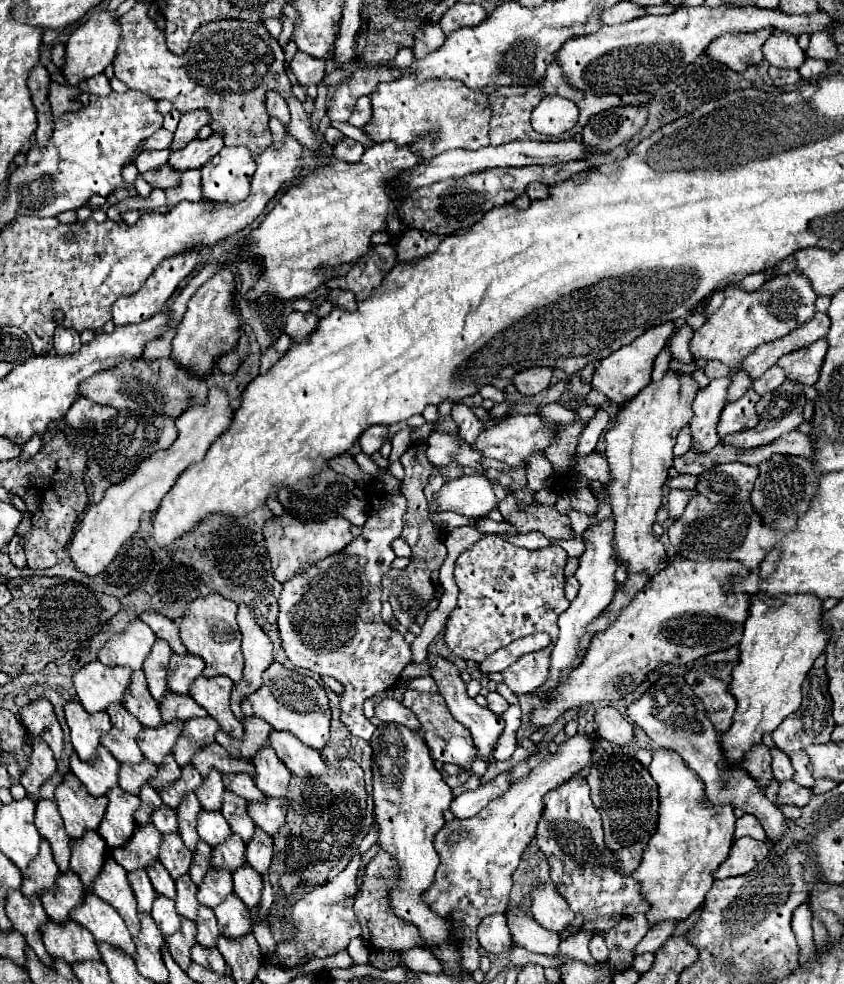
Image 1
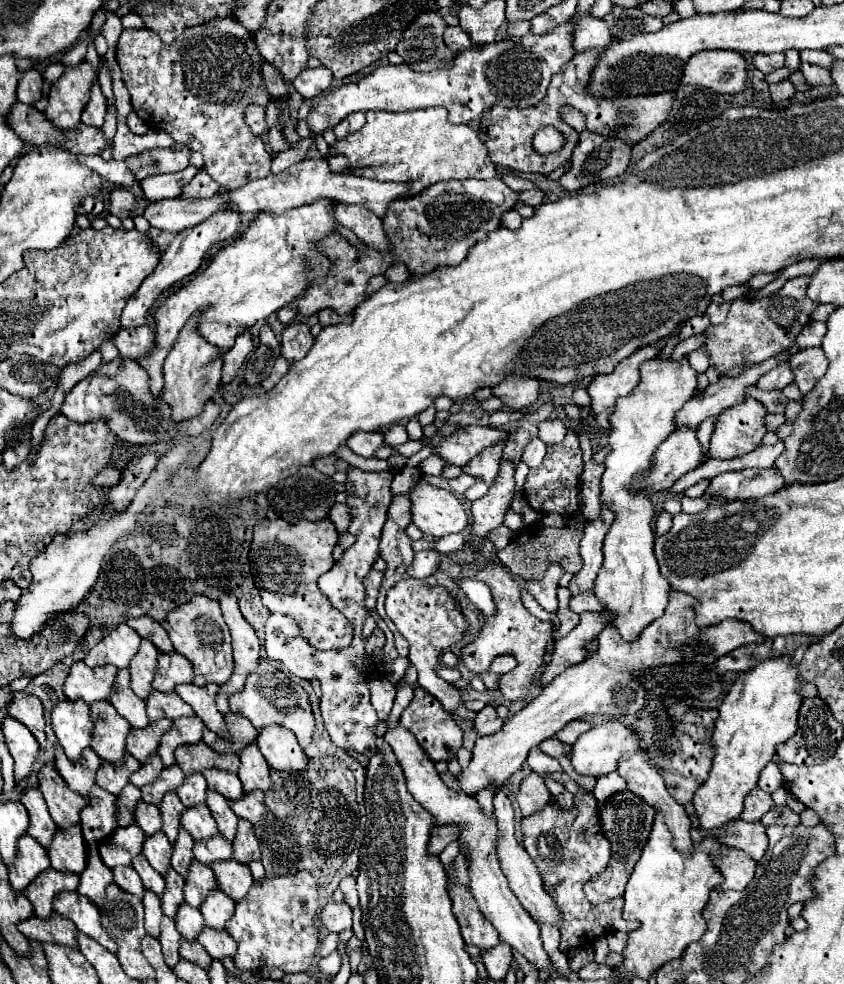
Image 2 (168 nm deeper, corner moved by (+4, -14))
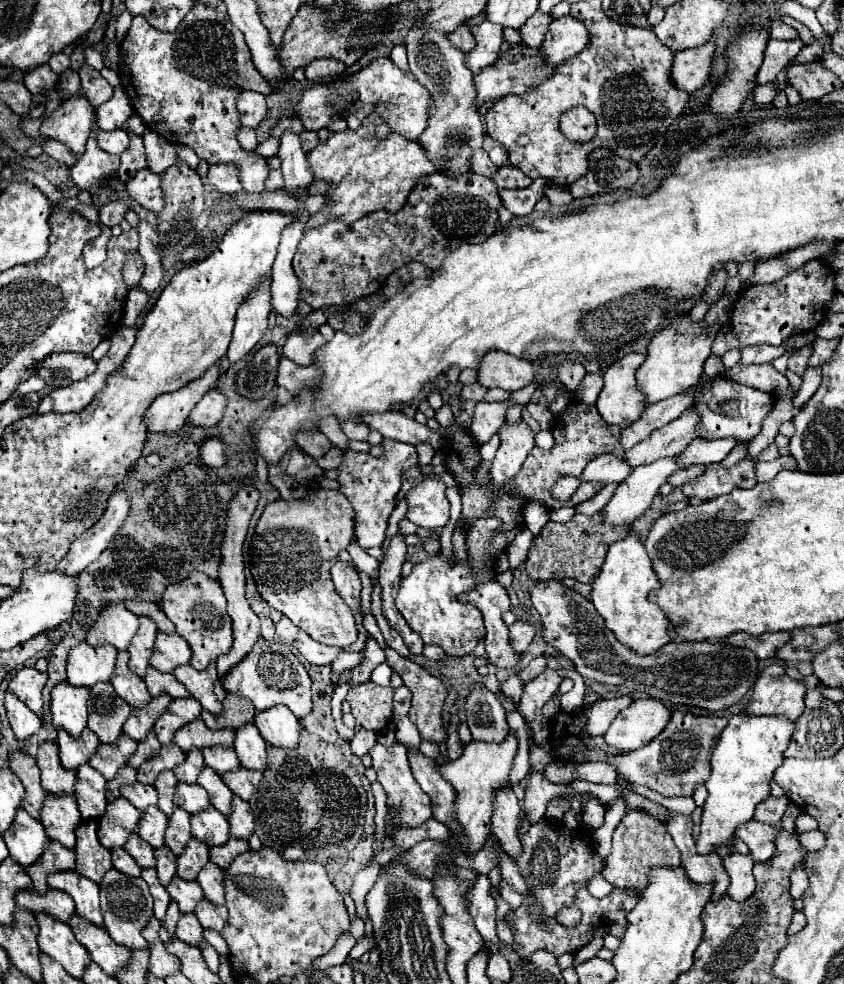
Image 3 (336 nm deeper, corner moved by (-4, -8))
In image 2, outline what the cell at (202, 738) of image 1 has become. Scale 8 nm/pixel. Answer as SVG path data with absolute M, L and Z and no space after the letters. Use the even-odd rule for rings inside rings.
M190 716L190 718L184 718L184 720L174 720L172 732L168 732L168 736L164 736L164 744L160 744L160 752L158 752L164 766L166 768L174 766L176 764L174 750L178 746L200 742L204 730L206 730L204 722L200 718L196 718L196 716Z

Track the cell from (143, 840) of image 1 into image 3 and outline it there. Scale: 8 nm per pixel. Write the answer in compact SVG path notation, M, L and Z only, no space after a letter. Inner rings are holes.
M116 798L108 802L104 816L98 820L98 840L108 850L124 846L126 838L138 830L140 810L136 810L128 800Z

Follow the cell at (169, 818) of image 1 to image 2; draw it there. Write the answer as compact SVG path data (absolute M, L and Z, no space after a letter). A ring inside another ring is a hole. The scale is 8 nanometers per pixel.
M140 802L140 808L136 810L136 824L144 830L146 836L152 836L162 830L162 816L158 808L152 808L152 804Z

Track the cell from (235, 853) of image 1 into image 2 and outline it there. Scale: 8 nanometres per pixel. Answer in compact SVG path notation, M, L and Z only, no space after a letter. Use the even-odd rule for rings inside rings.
M214 836L212 840L206 840L206 844L194 844L194 858L204 866L212 866L220 860L230 860L232 844L228 844L228 840L222 836Z

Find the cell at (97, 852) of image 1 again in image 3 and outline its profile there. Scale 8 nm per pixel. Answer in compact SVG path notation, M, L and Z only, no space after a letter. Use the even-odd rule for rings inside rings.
M48 794L40 810L40 822L48 838L58 840L66 848L74 848L74 830L80 824L76 798L70 794Z

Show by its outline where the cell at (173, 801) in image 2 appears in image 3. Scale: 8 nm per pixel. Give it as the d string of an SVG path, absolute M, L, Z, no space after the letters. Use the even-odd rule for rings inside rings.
M164 770L162 774L158 774L156 782L154 782L154 788L158 792L158 808L170 816L172 814L172 794L174 794L174 788L176 788L176 776L172 774L172 770Z

